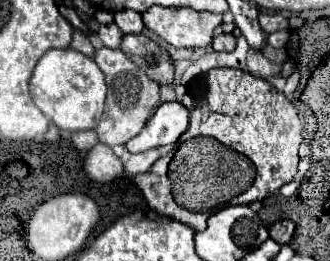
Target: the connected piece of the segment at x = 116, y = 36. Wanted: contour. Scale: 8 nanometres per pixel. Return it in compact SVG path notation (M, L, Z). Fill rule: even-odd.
M115 23L101 25L97 33L99 33L99 37L101 37L101 41L103 41L103 45L105 45L105 47L117 49L117 47L121 45L121 37L123 37L123 33L121 33L121 29L119 29Z

